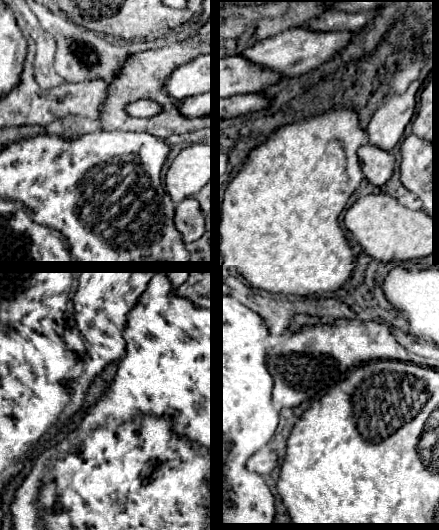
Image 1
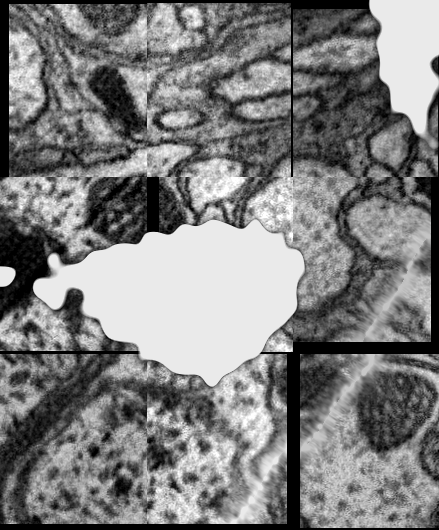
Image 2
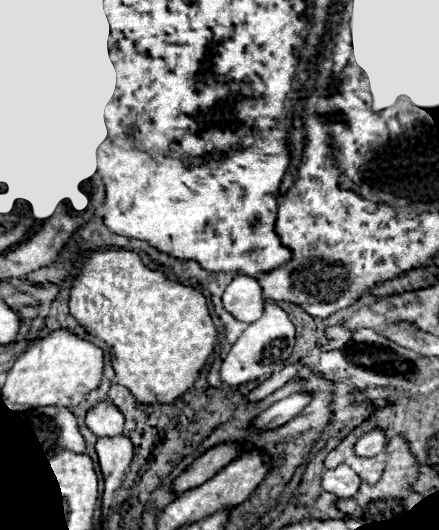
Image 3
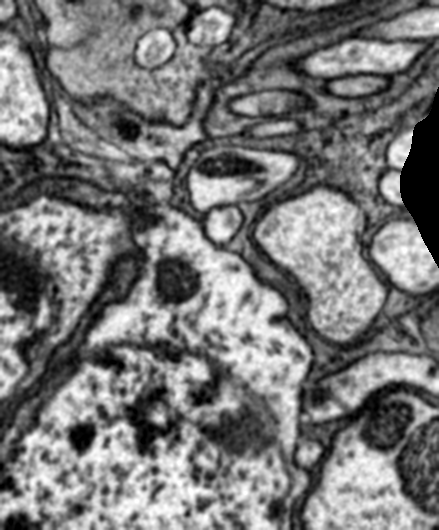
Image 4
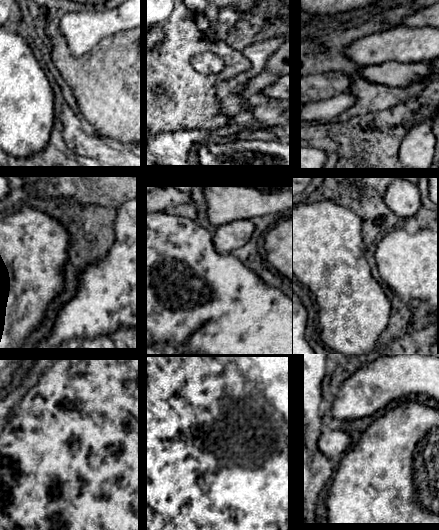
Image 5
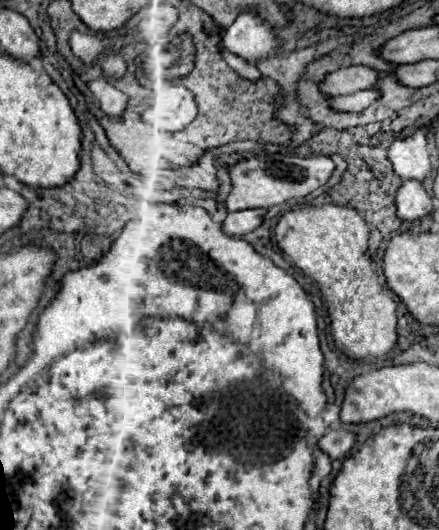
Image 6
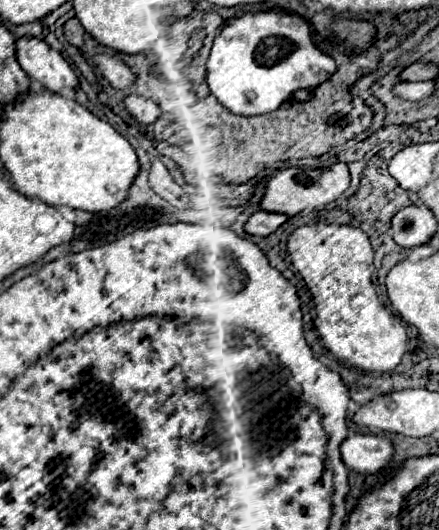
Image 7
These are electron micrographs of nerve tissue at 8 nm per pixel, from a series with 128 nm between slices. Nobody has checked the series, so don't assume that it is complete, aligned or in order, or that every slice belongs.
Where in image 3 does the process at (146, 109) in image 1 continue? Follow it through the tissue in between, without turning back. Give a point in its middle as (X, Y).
(282, 411)

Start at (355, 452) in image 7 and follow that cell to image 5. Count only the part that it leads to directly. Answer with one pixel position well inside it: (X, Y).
(332, 444)

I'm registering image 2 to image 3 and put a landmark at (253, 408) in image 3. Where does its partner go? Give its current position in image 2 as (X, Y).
(249, 130)

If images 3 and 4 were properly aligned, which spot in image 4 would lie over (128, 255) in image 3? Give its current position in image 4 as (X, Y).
(297, 315)

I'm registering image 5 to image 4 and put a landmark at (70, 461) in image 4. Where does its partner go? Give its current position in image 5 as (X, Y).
(61, 467)

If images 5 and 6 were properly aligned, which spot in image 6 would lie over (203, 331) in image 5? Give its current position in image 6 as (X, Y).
(205, 315)

